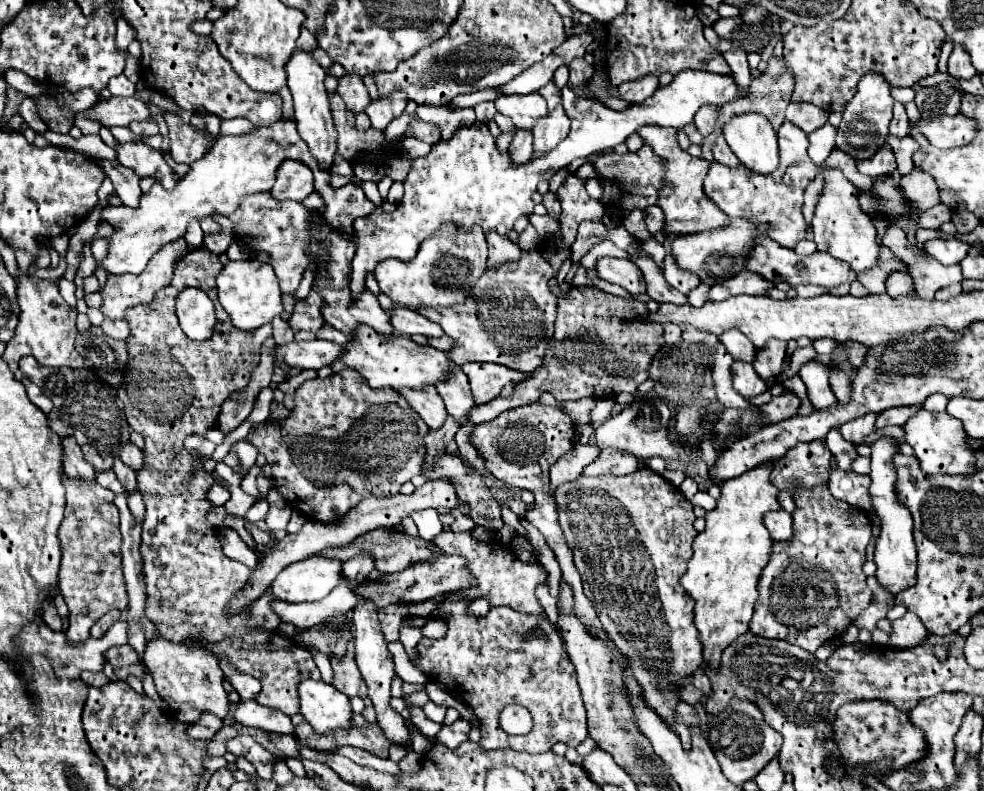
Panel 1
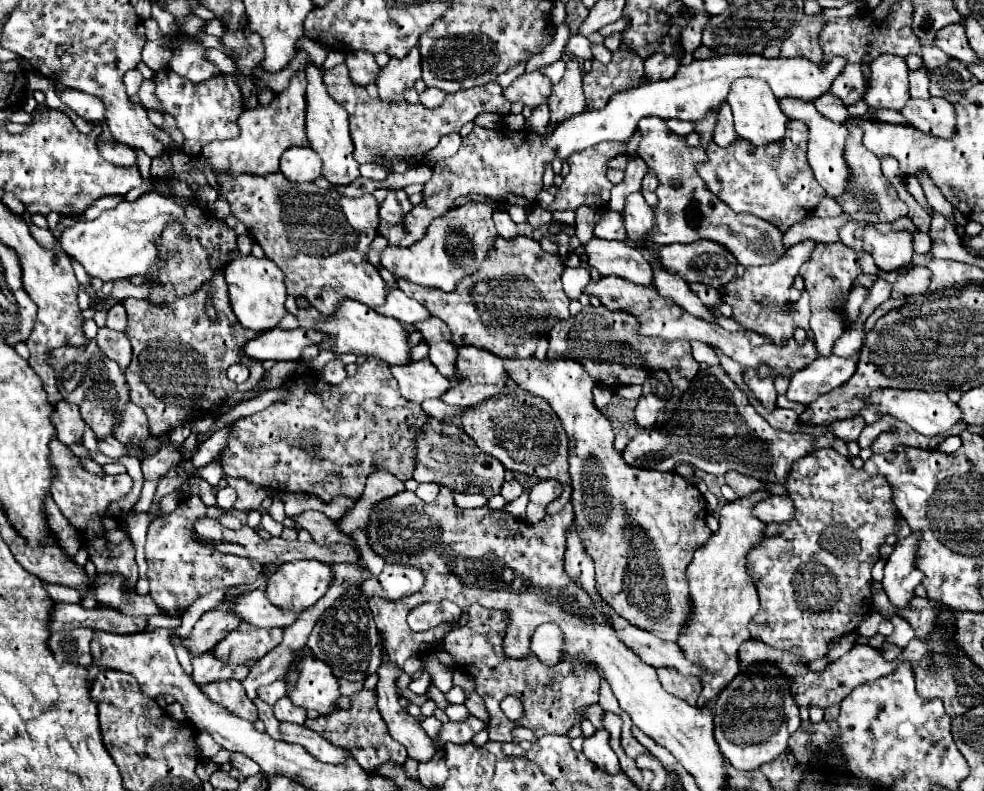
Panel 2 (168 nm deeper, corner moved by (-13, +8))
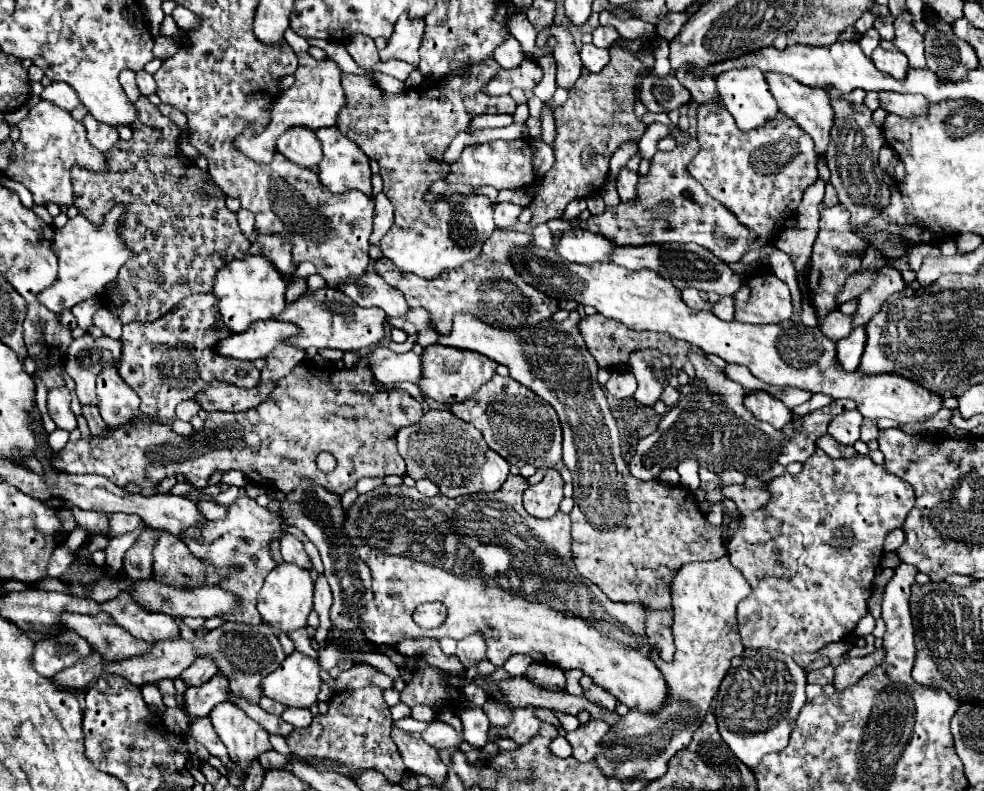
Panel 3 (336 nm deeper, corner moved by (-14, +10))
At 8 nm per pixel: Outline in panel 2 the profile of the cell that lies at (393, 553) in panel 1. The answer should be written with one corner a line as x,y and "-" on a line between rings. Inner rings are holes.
199,518
199,522
195,522
195,536
207,544
207,546
213,546
217,548
219,552
223,554
235,554
235,556
243,556
243,558
251,558
259,564
285,564
285,562
291,562
291,560
319,560
319,562
327,562
327,564
339,564
339,562
353,562
355,560
355,552
359,552
357,546
353,548
347,548
343,544
335,544
331,548
325,548
325,546
319,546
315,542
287,542
283,538
265,538
261,536
257,530
249,528
249,526
241,526
241,530
229,530
225,526
219,524
219,520
213,520
213,518

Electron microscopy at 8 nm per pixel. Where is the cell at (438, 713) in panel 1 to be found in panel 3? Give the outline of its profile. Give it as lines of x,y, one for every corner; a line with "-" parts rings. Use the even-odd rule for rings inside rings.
464,704
460,710
460,720
462,720
462,734
464,740
468,744
472,744
474,748
482,748
488,742
488,730
490,730
490,722
486,718
486,714
470,704

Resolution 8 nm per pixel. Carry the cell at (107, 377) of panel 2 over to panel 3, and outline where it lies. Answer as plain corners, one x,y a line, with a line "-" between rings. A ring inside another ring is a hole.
90,334
72,340
66,352
64,368
66,368
66,374
76,384
76,396
82,406
86,404
98,406
96,378
108,366
114,366
112,354
100,348

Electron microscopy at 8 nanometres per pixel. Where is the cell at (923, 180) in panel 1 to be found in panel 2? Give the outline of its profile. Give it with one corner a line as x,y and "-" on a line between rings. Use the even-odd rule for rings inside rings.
865,226
861,240
873,246
873,260
881,272
891,272
913,258
913,234
909,232
879,232

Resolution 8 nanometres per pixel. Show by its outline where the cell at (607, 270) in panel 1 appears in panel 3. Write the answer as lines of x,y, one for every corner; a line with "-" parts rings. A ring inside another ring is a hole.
568,230
556,244
556,252
564,262
592,266
596,262
612,262
614,244
590,230

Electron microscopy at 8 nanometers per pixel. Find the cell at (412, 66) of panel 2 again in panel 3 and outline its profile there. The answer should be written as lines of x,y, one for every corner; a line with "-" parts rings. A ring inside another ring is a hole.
402,16
400,22
396,22
394,34
388,40
388,46
380,52
380,60
402,60
412,66
418,66
420,56
420,44
424,36
424,20
408,20

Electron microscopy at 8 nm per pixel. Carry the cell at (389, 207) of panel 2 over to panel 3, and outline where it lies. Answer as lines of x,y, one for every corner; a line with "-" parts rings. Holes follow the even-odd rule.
488,60
488,64
480,68
480,72
450,76
448,80
438,80
438,82
432,82
430,86
408,88
402,94
384,92
376,82
372,82
370,76
342,72
346,106
338,114
338,126
366,152
368,158
376,160
380,166
380,176
384,180
384,194
394,206
394,226
382,238
380,248
382,248
382,254
404,272
412,272
420,278
432,280
432,278
438,278
442,272
456,270
464,262
470,262
476,256
480,256
482,244
496,230
496,224
492,220
494,206
488,200
488,196
452,194
452,196
446,196
442,202
436,202
434,206
426,206
424,194
426,194
426,188
430,186
430,178
442,178
448,174
448,166
442,162
442,156
448,144
452,142
452,138
458,132
464,132
476,114
514,114
516,102
510,96
492,98
482,92
482,88
498,72
500,72
500,64
496,60

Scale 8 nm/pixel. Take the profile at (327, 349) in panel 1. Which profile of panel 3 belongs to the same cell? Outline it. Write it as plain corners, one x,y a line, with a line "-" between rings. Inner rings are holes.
258,320
252,328
248,328
248,332
232,334
230,340
222,340
222,344
218,344
218,352
240,360
266,358
278,344
296,336
296,332
300,332
300,328
290,322

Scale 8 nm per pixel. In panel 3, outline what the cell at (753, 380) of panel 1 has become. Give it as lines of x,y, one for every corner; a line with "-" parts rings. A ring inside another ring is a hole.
754,390
744,398
744,404
748,406
748,410
752,410
756,414
758,420
770,422
776,428
784,428
786,424
792,422
792,412
776,398
772,398
768,392
764,390

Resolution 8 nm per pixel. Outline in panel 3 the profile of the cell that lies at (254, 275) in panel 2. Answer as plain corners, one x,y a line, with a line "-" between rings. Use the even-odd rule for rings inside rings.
246,256
244,260
232,260
228,268
220,270
216,276
214,294
218,296
218,310
224,324
232,332
246,332
256,320
272,320
286,308
286,278
266,256

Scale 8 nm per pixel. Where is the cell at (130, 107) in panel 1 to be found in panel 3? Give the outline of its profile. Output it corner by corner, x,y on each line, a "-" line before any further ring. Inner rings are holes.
52,82
48,88
44,88
40,98
54,102
56,106
60,106
60,108
64,108
68,112
72,112
80,104
80,98
76,96
74,88
64,84
64,82

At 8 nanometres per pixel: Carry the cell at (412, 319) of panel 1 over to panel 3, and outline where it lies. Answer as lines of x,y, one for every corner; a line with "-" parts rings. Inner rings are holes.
374,270
366,272
364,280
356,280
356,284
348,284
348,288
344,288
342,292
364,308
368,306
382,308
386,316
404,316
404,312
410,310
410,306
404,302
402,292
388,286
384,278

